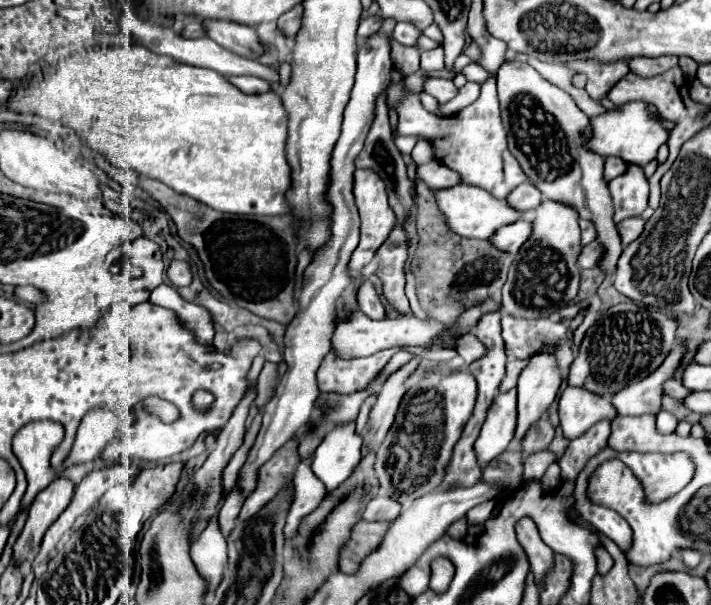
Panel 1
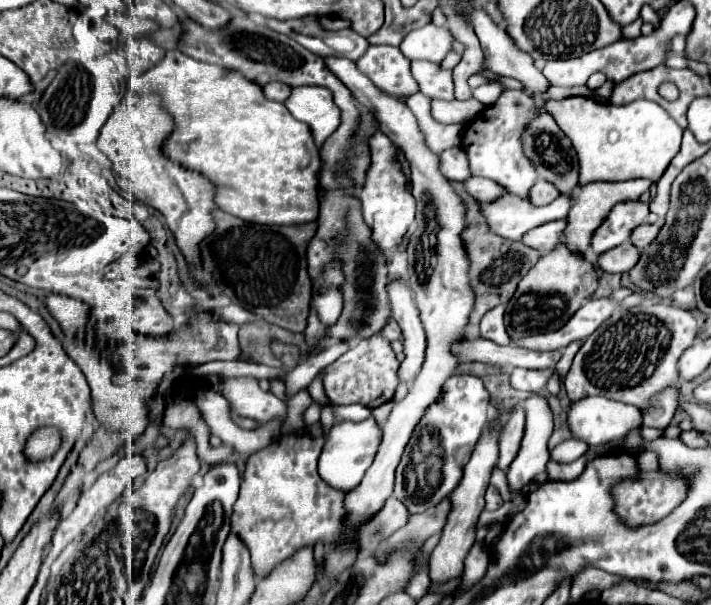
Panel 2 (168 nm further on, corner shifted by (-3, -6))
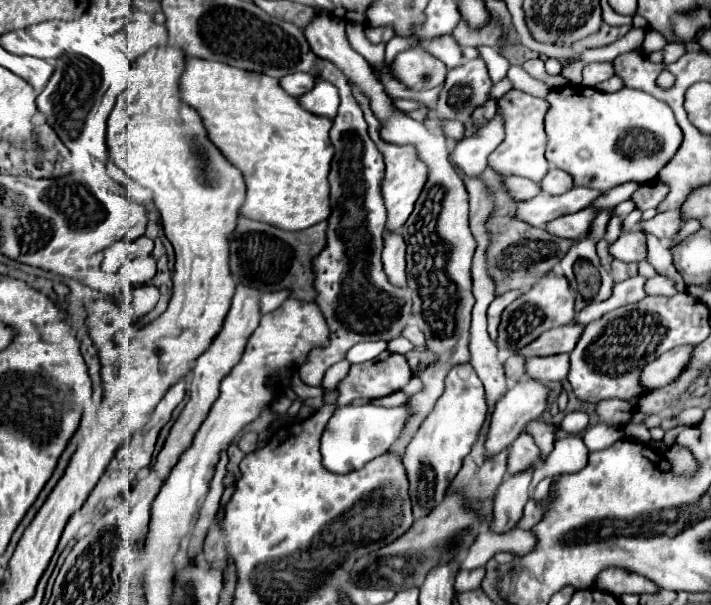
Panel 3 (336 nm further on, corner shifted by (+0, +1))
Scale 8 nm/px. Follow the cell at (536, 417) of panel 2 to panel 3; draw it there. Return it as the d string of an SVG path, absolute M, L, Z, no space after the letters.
M526 468L516 476L508 476L494 498L494 520L490 522L490 530L508 532L516 526L522 516L522 508L528 502L528 486L532 480L534 468Z

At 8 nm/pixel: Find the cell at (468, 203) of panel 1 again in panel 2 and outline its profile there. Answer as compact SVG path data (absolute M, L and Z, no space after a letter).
M503 195L493 203L485 203L483 215L493 233L505 239L519 241L533 227L555 219L565 219L571 205L573 199L569 195L561 195L559 199L543 207L537 207L529 199L523 199L519 195Z

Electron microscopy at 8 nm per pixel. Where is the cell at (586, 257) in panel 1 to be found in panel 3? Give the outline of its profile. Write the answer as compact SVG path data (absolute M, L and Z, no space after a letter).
M640 230L622 232L610 246L610 254L620 262L640 262L646 258L646 236Z

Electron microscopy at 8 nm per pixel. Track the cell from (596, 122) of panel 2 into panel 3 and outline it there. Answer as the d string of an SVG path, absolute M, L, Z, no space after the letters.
M568 84L552 88L544 100L548 102L546 158L568 172L574 186L604 192L630 180L654 180L682 142L682 130L670 106L642 90L622 88L606 94L596 88Z

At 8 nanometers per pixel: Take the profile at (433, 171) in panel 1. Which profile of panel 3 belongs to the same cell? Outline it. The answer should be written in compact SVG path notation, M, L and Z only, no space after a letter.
M504 176L502 186L506 194L512 196L514 200L528 200L540 192L540 186L536 182L520 178L520 176Z

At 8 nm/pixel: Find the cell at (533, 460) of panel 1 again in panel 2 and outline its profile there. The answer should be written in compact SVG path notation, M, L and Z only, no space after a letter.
M569 439L569 441L563 441L561 445L557 445L551 451L551 459L561 461L561 463L571 463L571 461L579 459L587 449L589 449L587 443L583 443L579 439Z

